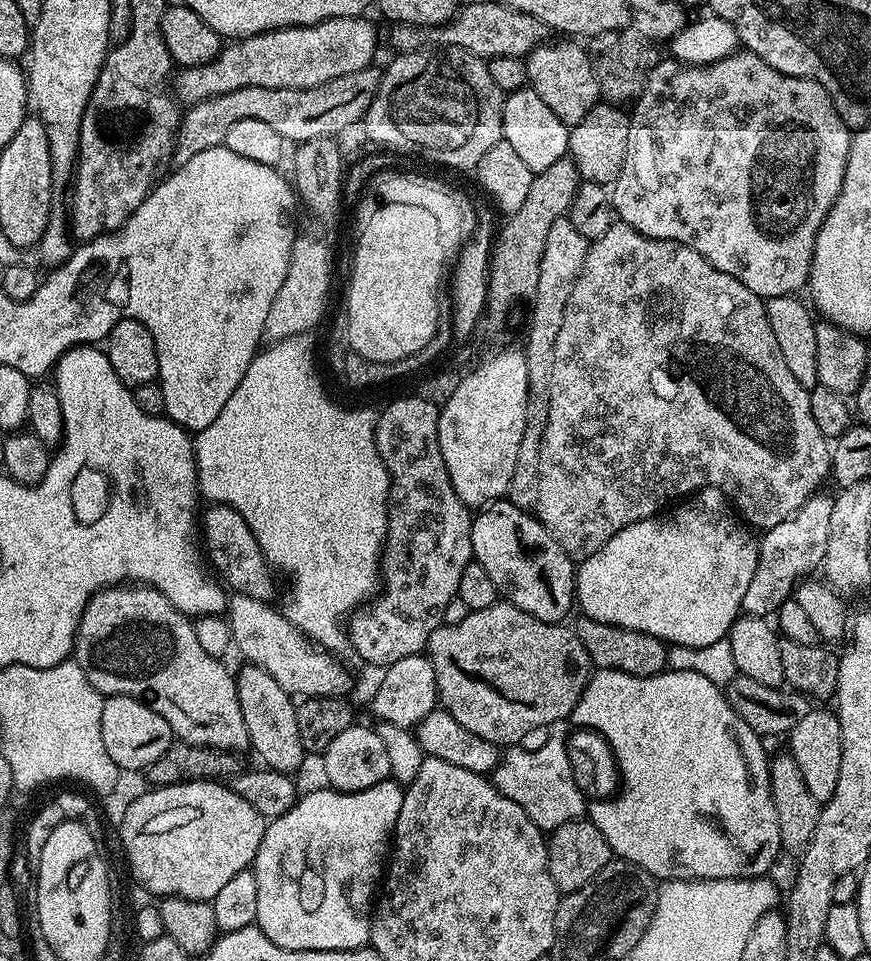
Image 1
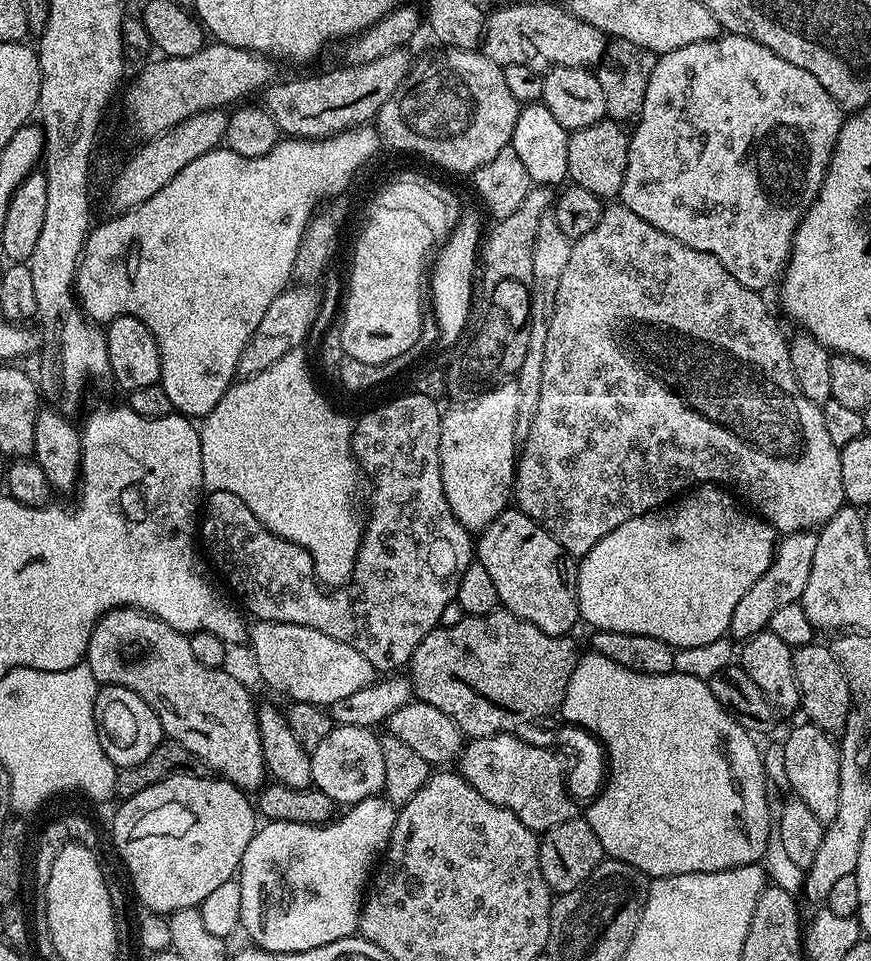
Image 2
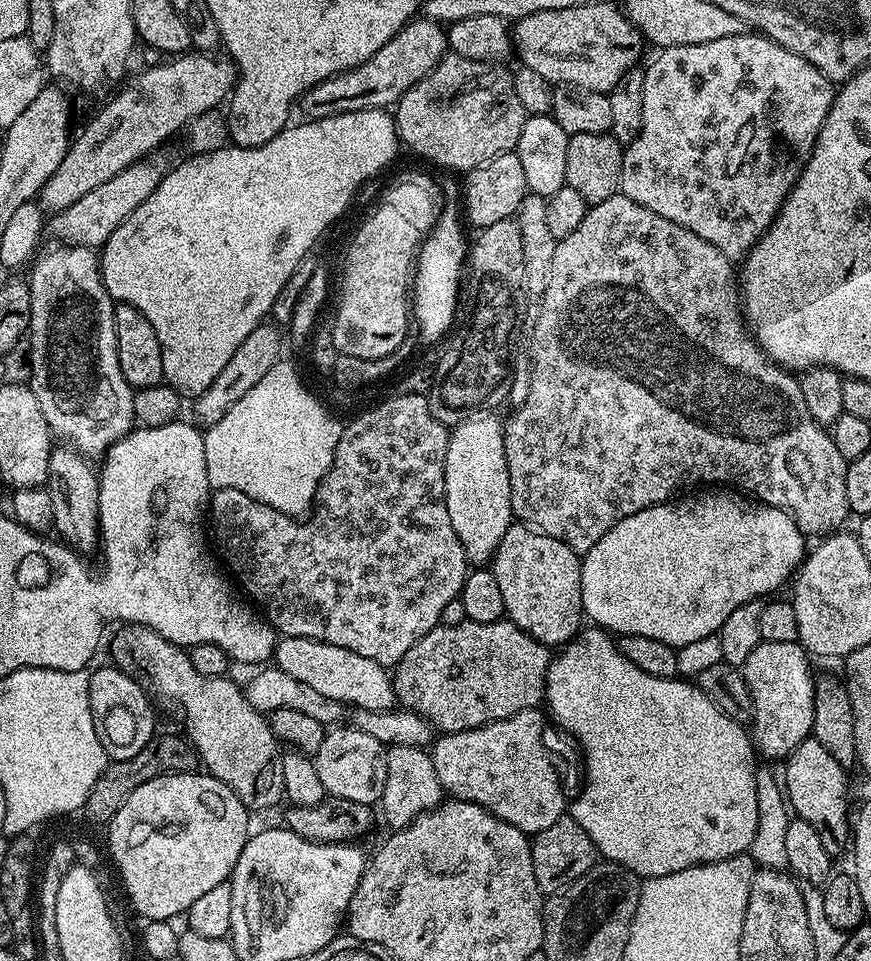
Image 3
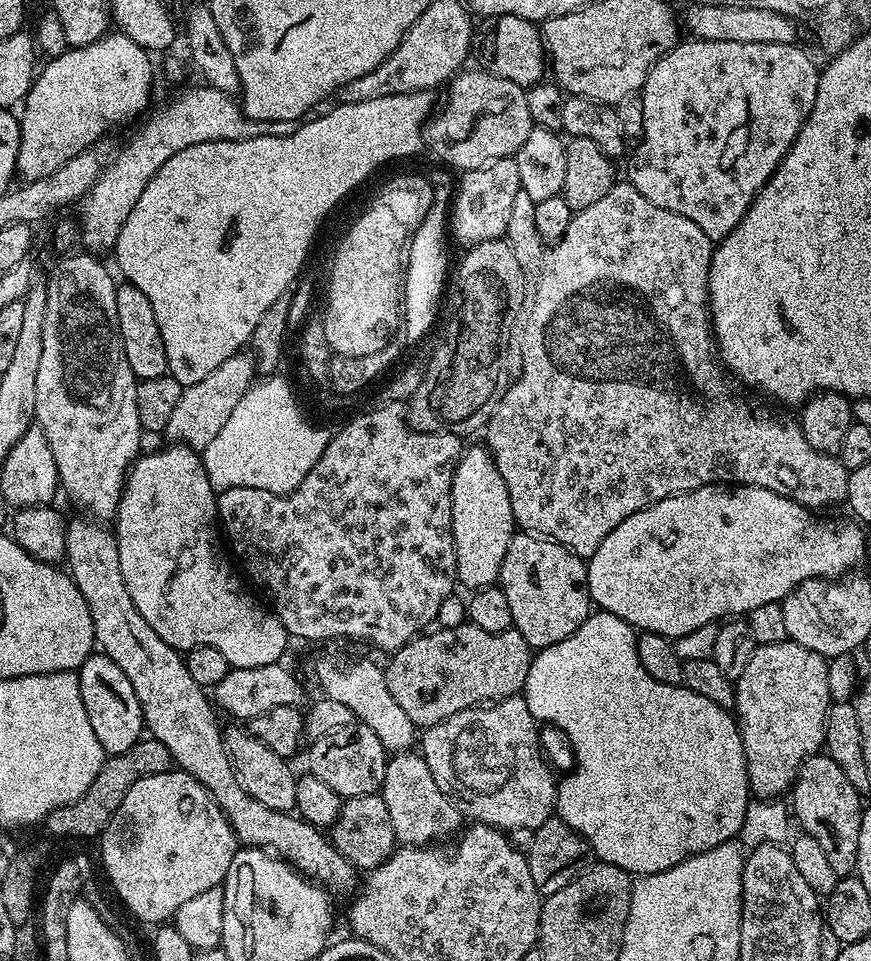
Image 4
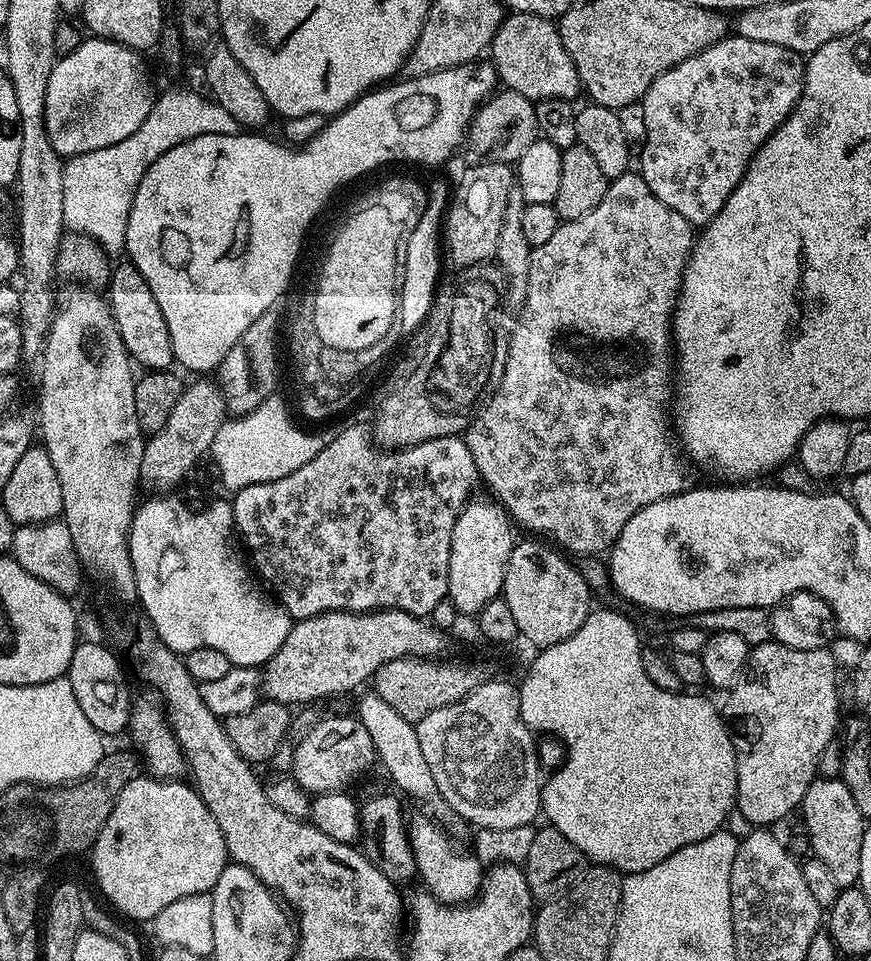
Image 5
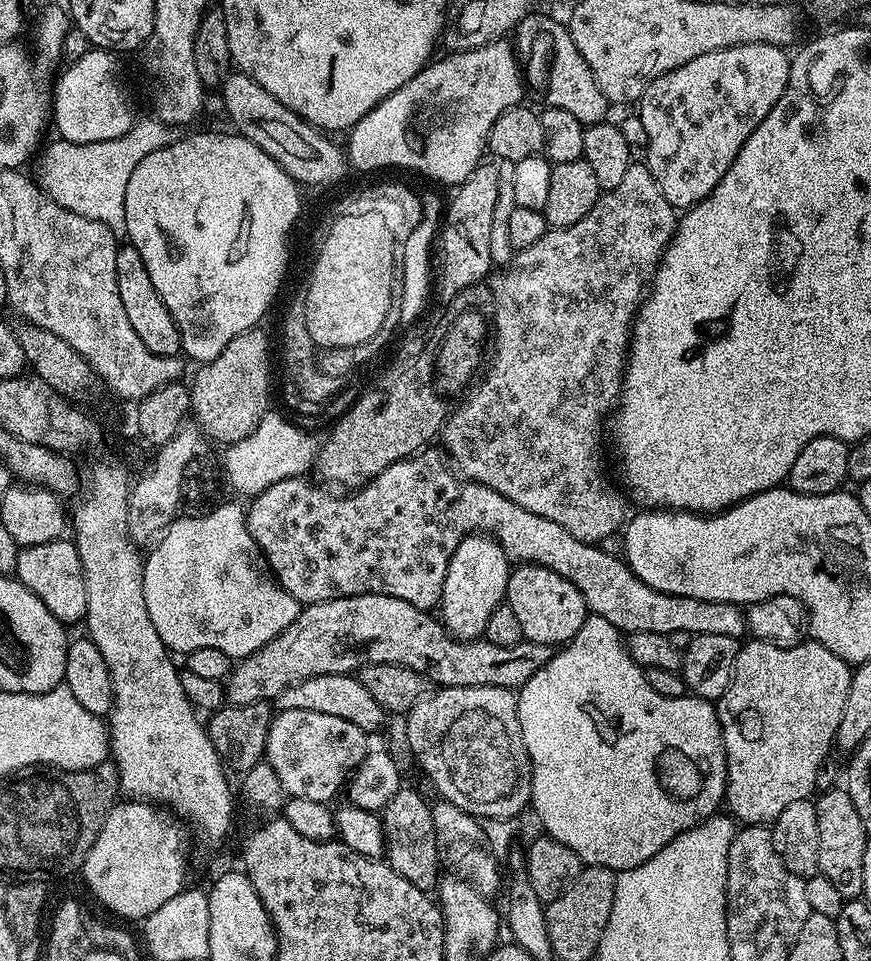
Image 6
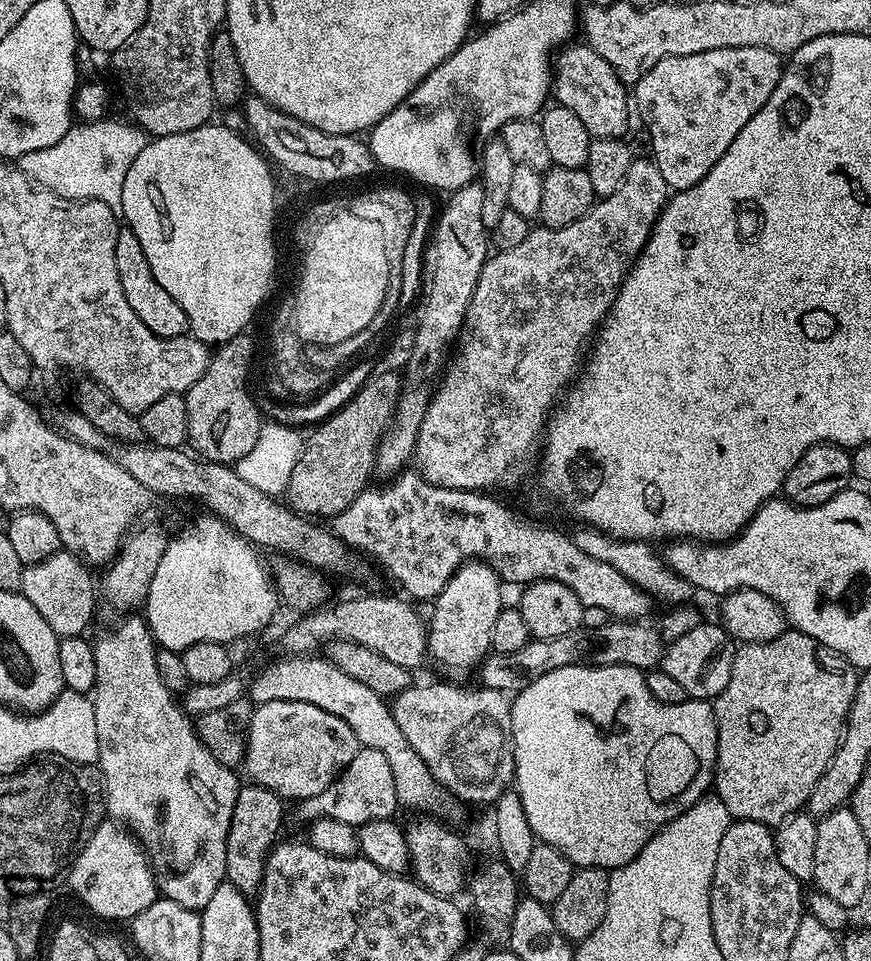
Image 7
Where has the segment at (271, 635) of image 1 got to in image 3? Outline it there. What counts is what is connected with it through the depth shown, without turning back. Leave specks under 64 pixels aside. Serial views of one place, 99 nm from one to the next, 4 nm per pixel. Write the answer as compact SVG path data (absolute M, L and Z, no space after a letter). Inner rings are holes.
M286 636L276 641L274 664L286 674L290 674L290 678L306 682L306 686L318 690L318 694L326 694L326 698L334 698L353 709L390 711L397 707L398 701L392 688L389 669L370 658L362 658L362 654L354 654L342 646L323 644L321 640L301 636Z

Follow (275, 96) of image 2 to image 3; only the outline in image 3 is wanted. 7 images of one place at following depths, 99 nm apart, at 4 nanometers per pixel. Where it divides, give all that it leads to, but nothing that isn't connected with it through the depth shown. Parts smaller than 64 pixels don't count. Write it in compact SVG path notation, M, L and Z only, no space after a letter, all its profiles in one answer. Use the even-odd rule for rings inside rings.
M414 18L378 54L366 58L356 68L334 74L318 82L309 92L305 92L298 101L298 108L305 112L308 120L321 120L338 114L350 114L358 110L371 108L387 109L417 84L449 51L445 29L434 20Z

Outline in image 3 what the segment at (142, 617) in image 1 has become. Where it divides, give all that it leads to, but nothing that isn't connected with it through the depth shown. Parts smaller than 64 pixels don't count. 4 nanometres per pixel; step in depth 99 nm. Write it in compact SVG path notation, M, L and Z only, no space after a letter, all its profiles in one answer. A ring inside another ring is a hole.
M140 624L120 626L112 640L112 656L116 659L113 660L115 667L121 670L129 667L129 656L133 666L144 675L143 683L154 696L156 691L158 699L180 711L184 719L183 731L188 743L196 749L199 763L230 786L245 808L272 808L279 800L285 799L281 745L270 730L267 715L250 706L241 685L236 685L228 676L206 678L206 674L198 674L181 645Z

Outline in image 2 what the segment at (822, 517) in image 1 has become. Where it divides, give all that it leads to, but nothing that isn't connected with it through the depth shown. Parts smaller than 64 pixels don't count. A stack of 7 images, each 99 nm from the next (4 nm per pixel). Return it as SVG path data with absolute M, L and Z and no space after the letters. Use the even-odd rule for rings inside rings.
M812 530L789 532L779 537L770 570L766 570L766 574L762 574L762 578L758 578L758 582L754 582L754 586L750 586L746 594L742 594L738 606L734 606L734 614L730 614L727 635L733 641L743 642L754 634L765 631L770 618L774 618L781 606L790 606L802 600L813 565L816 538L817 533Z

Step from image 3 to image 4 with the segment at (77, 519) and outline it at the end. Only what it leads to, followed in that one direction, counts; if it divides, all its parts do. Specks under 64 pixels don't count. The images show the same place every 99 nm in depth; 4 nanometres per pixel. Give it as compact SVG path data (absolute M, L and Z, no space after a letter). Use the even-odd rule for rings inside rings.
M92 518L83 519L67 521L66 571L74 586L78 586L82 598L86 598L99 651L110 657L118 670L130 678L130 686L134 686L134 694L138 694L147 735L162 742L162 746L170 750L173 765L194 777L216 799L241 845L275 854L329 893L346 891L355 882L357 869L338 852L321 829L300 819L299 815L270 810L246 794L232 769L221 725L216 725L218 712L209 693L190 678L184 656L158 638L154 626L138 614L138 606L134 606L134 598L130 598L126 586L115 535L109 529L107 532L103 523Z

